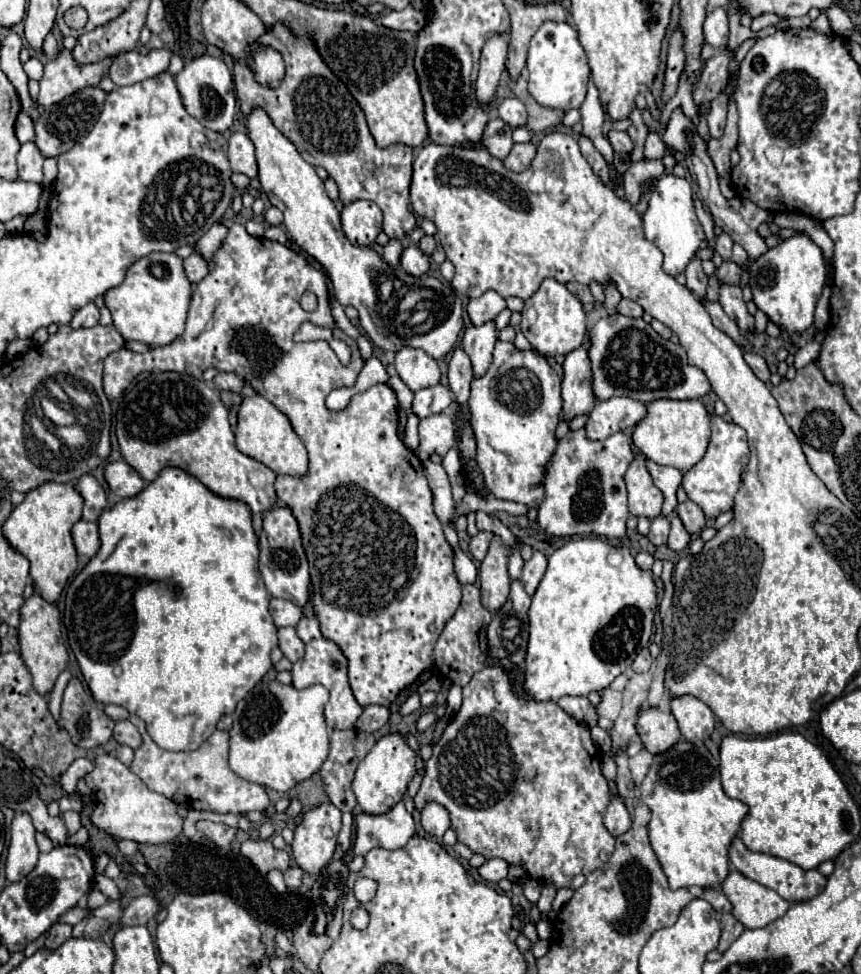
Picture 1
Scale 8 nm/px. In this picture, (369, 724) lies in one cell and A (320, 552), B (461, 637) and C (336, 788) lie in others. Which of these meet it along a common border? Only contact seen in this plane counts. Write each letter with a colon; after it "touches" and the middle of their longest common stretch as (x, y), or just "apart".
A: touches (376, 704)
B: apart
C: touches (364, 731)

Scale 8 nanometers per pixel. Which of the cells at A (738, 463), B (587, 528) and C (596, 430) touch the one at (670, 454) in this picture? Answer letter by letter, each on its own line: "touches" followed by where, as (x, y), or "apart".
A: touches (707, 446)
B: touches (631, 443)
C: touches (644, 416)

